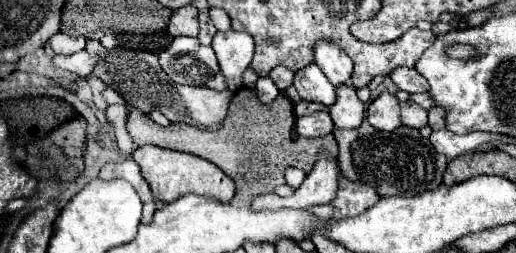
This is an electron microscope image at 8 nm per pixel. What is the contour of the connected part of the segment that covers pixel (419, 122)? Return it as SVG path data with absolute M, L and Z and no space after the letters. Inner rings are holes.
M412 100L400 102L402 108L402 124L408 128L422 128L428 124L428 110L420 108L418 104L414 104Z

